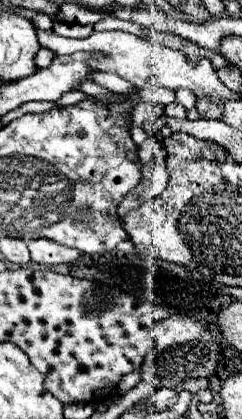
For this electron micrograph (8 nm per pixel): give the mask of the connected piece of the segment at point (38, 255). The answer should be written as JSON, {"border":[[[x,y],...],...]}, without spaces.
{"border":[[[35,239],[29,243],[31,251],[31,261],[41,263],[41,265],[59,265],[59,263],[71,263],[79,257],[77,249],[59,245],[49,239]]]}

